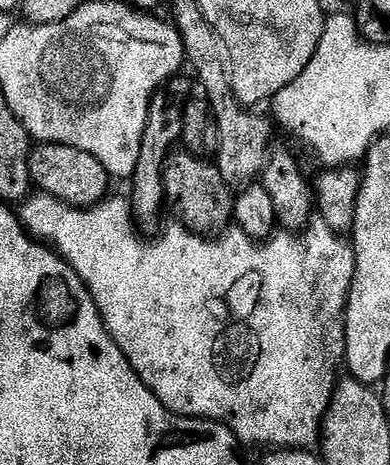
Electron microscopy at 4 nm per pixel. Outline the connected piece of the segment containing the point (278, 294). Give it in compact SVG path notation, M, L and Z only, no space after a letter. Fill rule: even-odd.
M47 193L36 196L34 200L36 213L26 219L31 235L36 238L46 236L45 241L50 243L57 255L67 261L78 274L91 294L112 340L122 350L131 368L138 374L139 380L151 390L168 412L173 416L218 421L234 433L243 447L303 447L312 446L312 443L319 441L323 417L331 407L332 396L338 383L336 372L338 366L341 367L345 354L344 316L348 304L348 292L352 288L353 274L356 269L356 255L353 253L351 243L343 235L333 231L323 217L313 217L299 235L294 234L291 235L294 236L292 238L278 241L276 248L268 245L268 242L250 237L235 224L228 225L223 231L217 233L215 238L207 238L189 231L175 218L163 228L160 236L144 240L139 238L134 228L136 224L131 213L131 205L125 197L122 199L108 196L89 208L76 209Z

